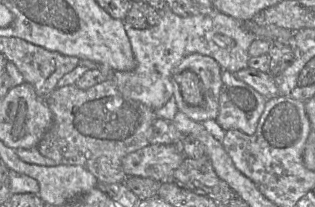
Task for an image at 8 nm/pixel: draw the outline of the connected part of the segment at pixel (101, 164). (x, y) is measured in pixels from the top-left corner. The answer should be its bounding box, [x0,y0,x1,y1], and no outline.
[37,79,157,183]

